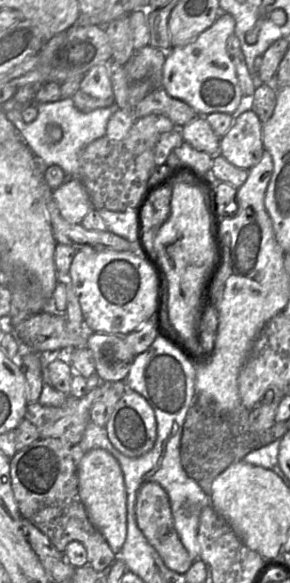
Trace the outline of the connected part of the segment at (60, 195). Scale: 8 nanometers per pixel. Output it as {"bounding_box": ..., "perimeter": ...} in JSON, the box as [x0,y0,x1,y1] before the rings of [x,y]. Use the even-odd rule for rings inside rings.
{"bounding_box":[53,178,93,224],"perimeter":[[[78,178],[53,190],[53,198],[61,216],[71,224],[80,224],[93,209],[88,192]]]}

